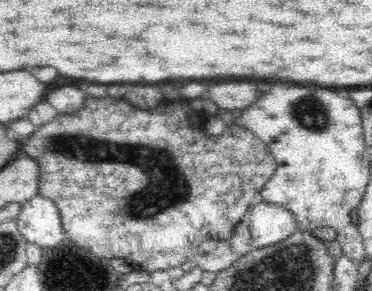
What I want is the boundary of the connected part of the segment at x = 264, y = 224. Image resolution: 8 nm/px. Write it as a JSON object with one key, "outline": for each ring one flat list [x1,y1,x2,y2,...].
{"outline":[[258,199,249,210,250,232,256,249,285,241,300,227,287,209]]}

